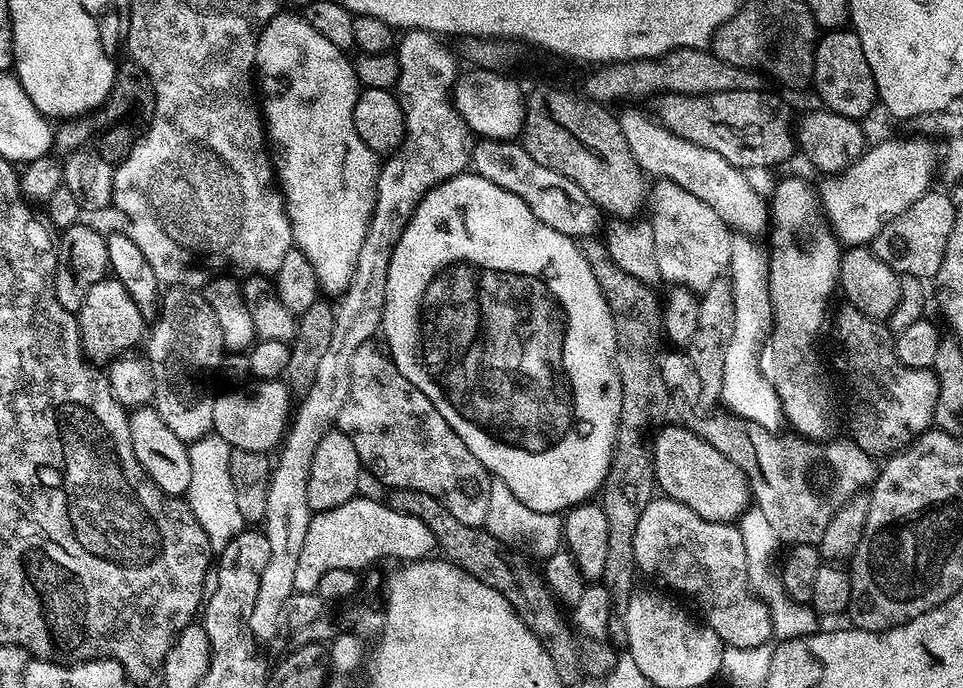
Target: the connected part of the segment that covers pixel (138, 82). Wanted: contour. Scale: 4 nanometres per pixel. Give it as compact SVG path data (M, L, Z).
M128 58L123 62L117 63L116 77L112 83L110 94L104 99L102 107L99 109L98 117L104 125L100 128L100 133L95 133L95 151L102 159L119 162L127 156L128 151L133 148L137 140L140 139L148 123L152 121L152 111L156 105L156 95L152 89L150 78L138 66L135 60Z

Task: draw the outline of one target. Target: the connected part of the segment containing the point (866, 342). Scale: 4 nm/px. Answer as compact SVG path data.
M844 306L836 316L836 340L840 343L840 364L848 383L848 408L852 411L848 420L852 427L851 443L873 458L884 458L903 448L908 441L915 440L920 433L929 431L938 402L936 374L931 368L911 368L898 359L894 333L887 323L871 320L857 308Z

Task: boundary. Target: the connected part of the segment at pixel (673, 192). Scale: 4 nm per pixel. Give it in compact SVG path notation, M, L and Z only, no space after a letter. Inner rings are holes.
M656 182L650 188L650 208L652 216L650 223L654 230L654 250L658 254L658 270L661 281L672 286L688 288L691 292L702 294L715 280L721 279L727 273L732 249L733 229L725 223L714 209L706 206L702 198L694 198L686 190L671 182Z

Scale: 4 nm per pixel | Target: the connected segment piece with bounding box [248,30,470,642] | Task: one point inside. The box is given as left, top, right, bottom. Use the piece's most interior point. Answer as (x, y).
(435, 147)

